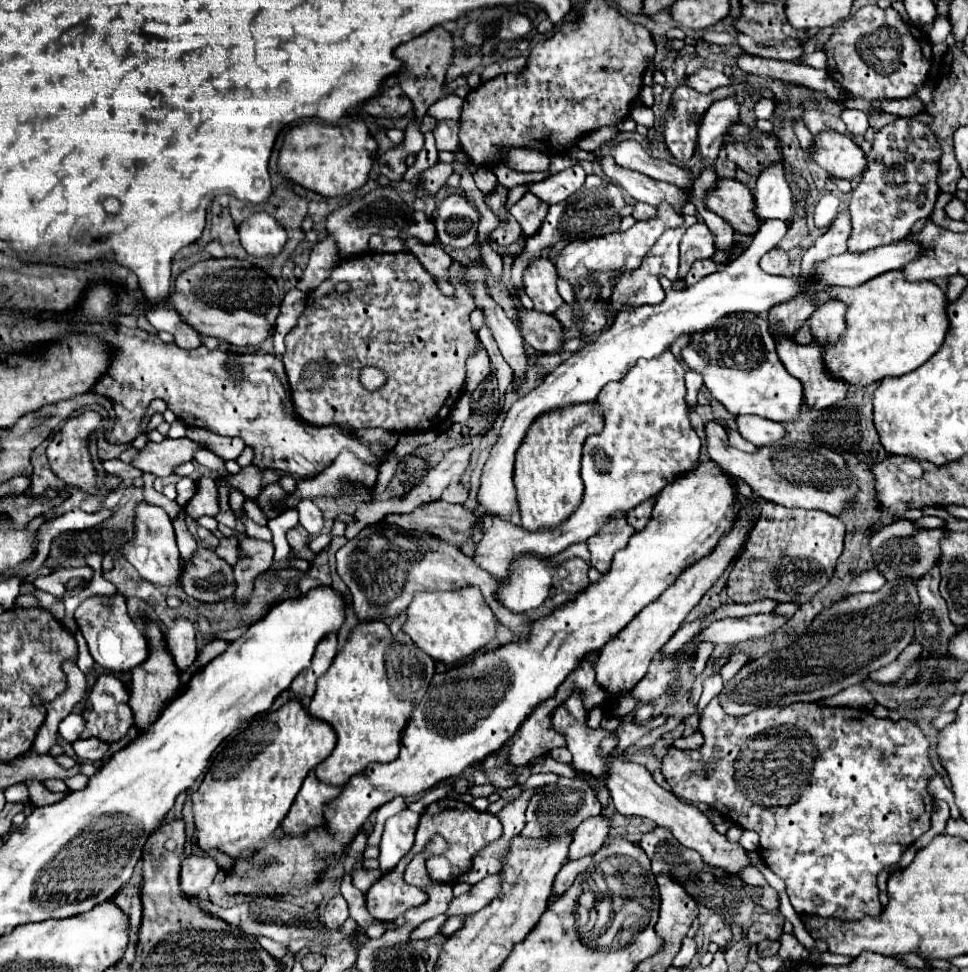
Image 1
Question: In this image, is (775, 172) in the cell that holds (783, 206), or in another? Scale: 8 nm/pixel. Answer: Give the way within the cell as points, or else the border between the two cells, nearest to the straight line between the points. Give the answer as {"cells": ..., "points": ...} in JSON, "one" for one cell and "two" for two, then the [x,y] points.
{"cells":"one","points":[[782,189]]}

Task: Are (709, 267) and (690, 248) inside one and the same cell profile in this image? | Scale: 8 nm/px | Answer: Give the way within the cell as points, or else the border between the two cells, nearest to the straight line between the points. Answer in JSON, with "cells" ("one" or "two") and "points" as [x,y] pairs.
{"cells":"two","points":[[683,280],[685,279],[685,276],[687,276],[687,274],[689,273],[691,266],[697,260],[702,260],[703,258],[710,257]]}

